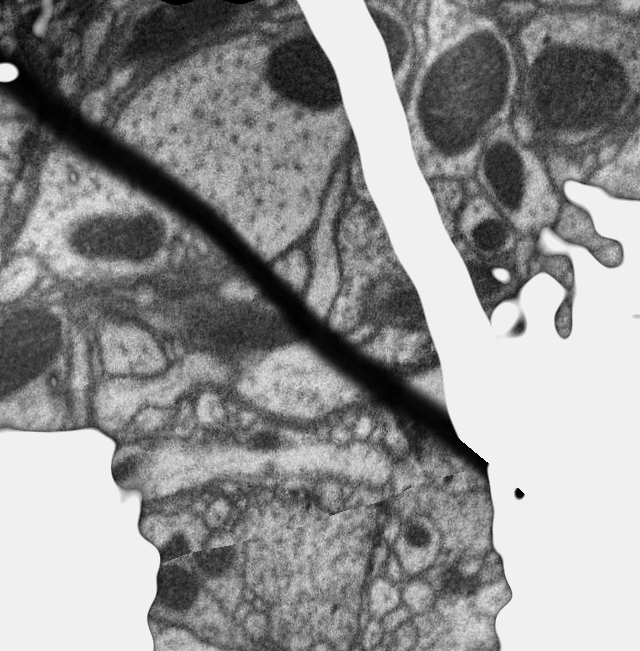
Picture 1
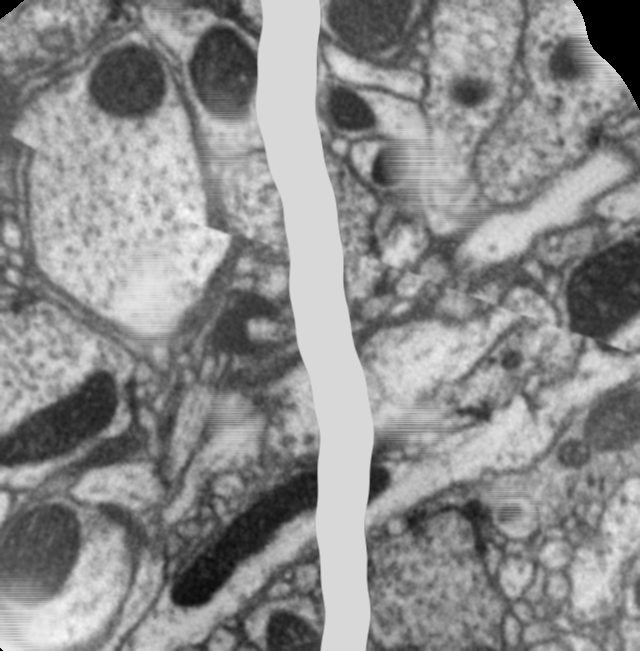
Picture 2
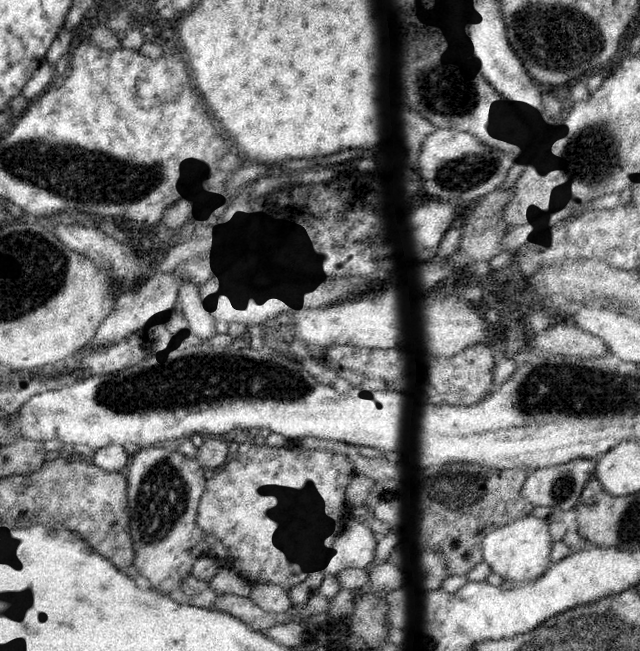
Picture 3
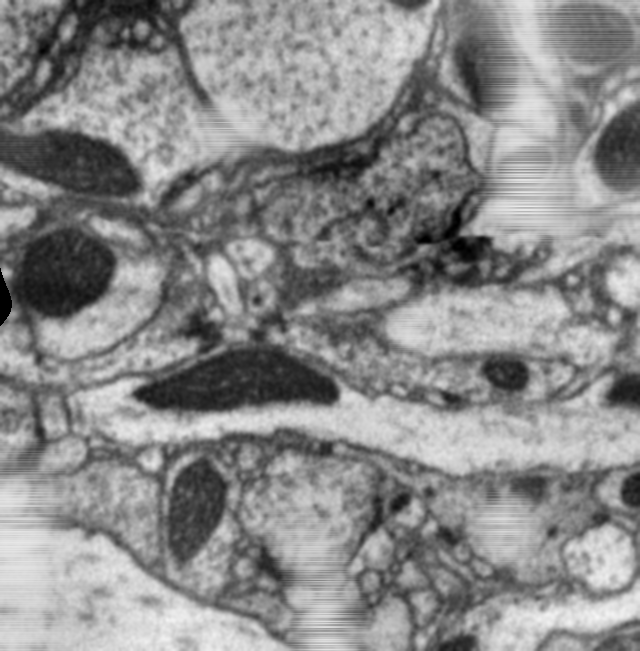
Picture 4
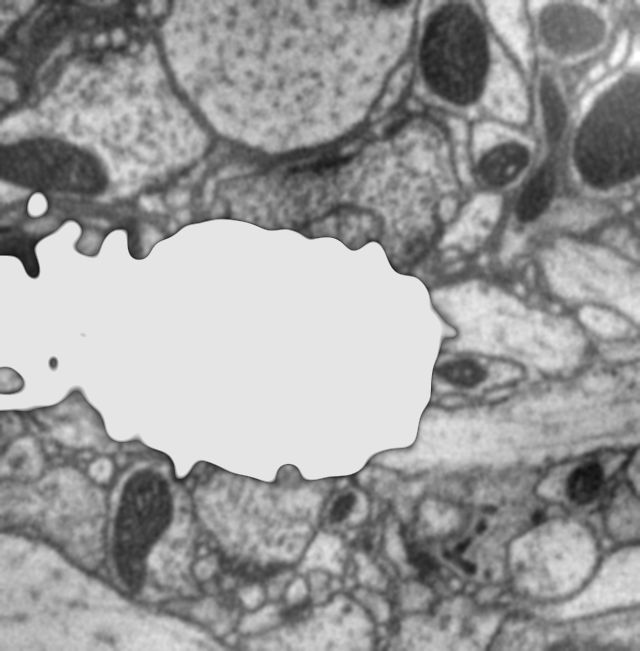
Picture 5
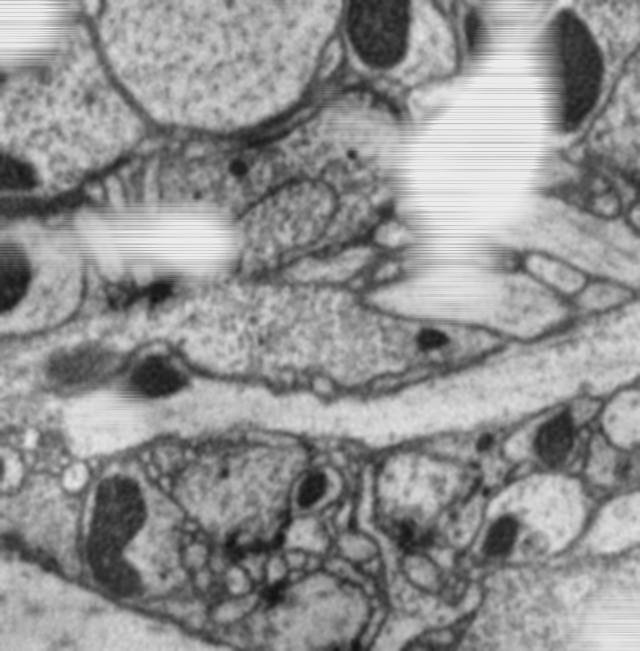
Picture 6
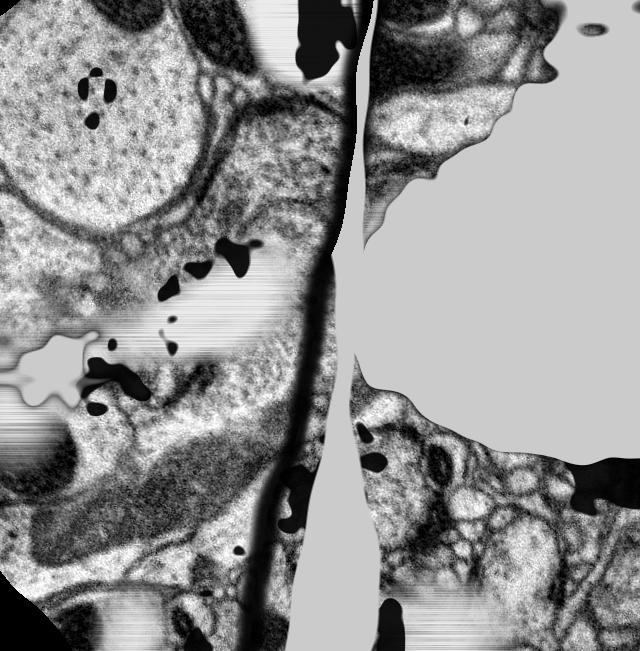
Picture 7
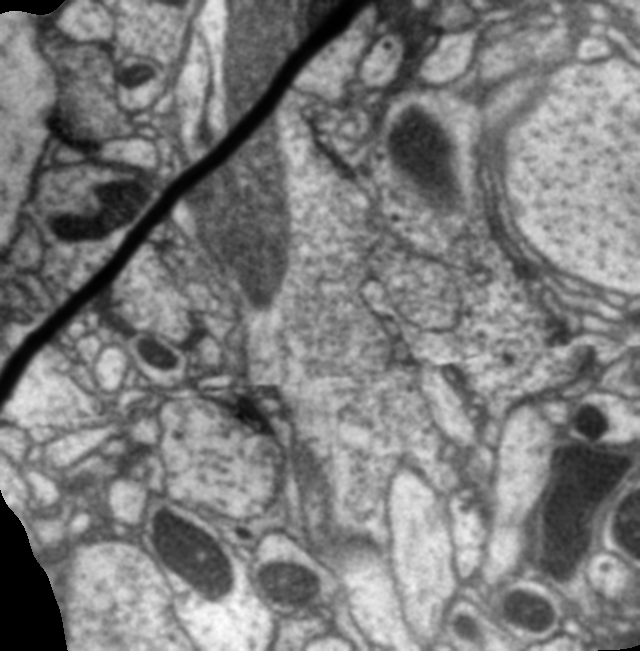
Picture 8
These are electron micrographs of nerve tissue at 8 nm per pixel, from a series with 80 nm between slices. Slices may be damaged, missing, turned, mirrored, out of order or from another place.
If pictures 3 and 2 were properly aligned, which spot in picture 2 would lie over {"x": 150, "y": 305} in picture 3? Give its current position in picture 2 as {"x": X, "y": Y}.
{"x": 169, "y": 497}

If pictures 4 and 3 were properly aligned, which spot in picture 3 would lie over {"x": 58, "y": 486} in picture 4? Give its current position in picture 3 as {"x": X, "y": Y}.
{"x": 20, "y": 490}

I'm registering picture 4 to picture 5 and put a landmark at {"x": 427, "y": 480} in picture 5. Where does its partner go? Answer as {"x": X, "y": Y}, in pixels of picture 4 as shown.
{"x": 478, "y": 483}

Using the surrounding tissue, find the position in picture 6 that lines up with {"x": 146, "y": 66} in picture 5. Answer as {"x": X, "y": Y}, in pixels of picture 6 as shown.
{"x": 79, "y": 65}

